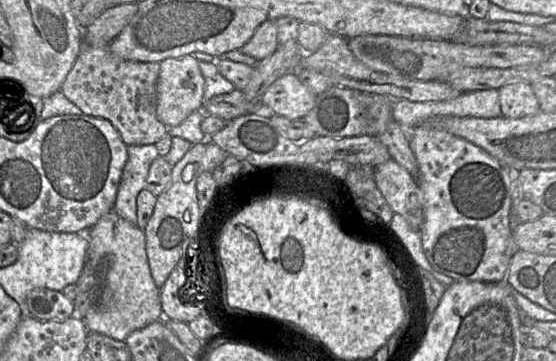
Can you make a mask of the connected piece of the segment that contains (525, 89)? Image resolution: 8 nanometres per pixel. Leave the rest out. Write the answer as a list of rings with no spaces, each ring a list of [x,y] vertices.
[[[517,82],[504,85],[499,90],[502,116],[517,119],[540,111],[538,99],[530,84]]]

